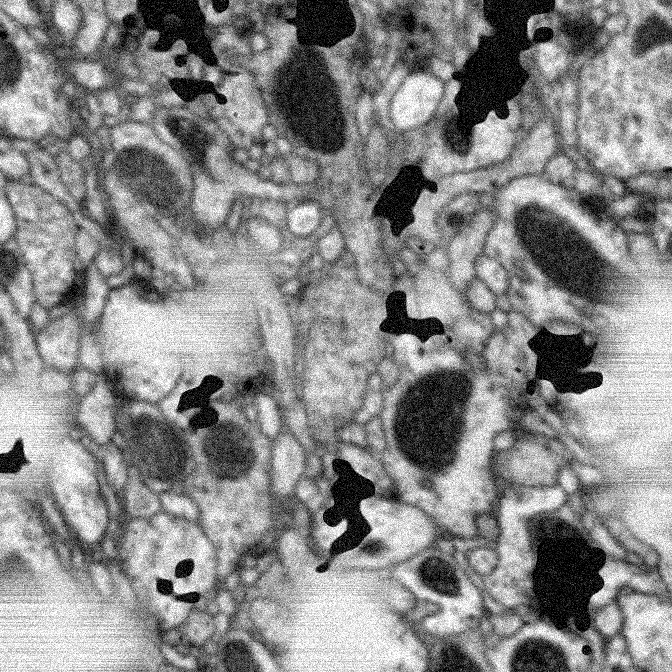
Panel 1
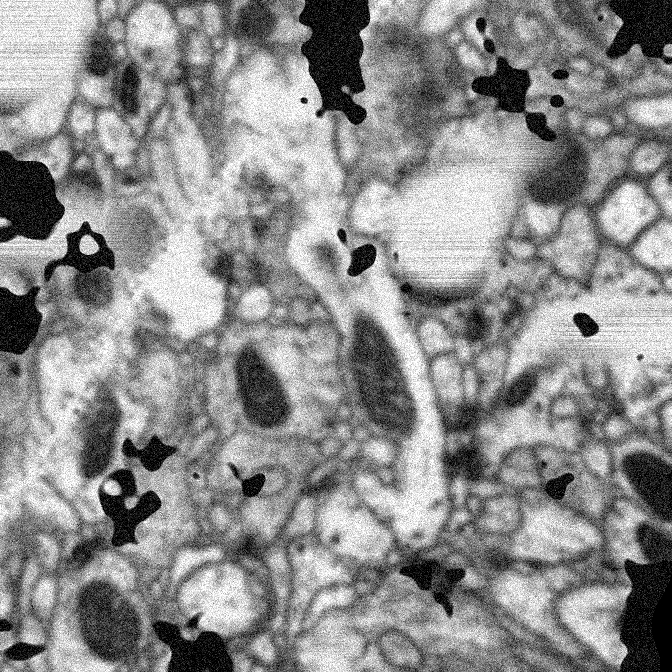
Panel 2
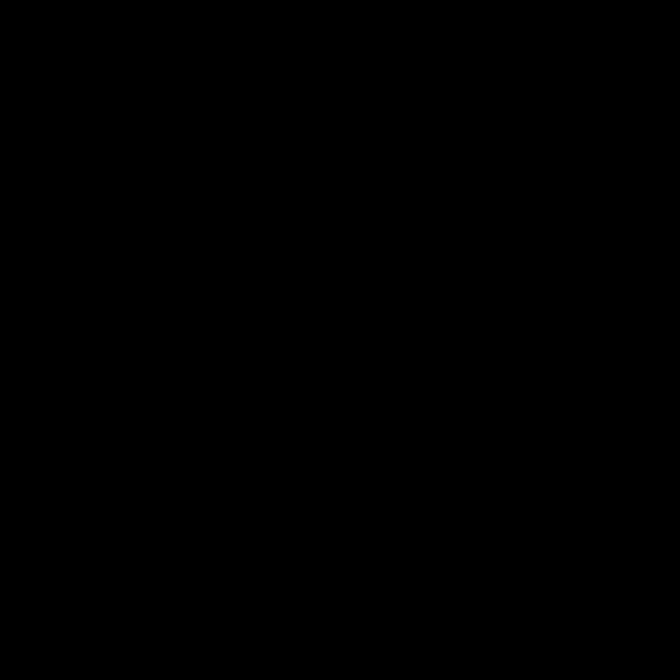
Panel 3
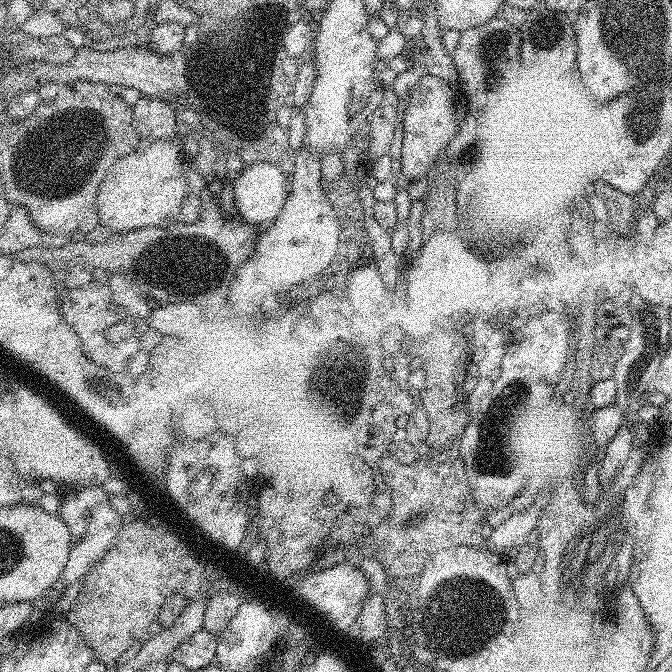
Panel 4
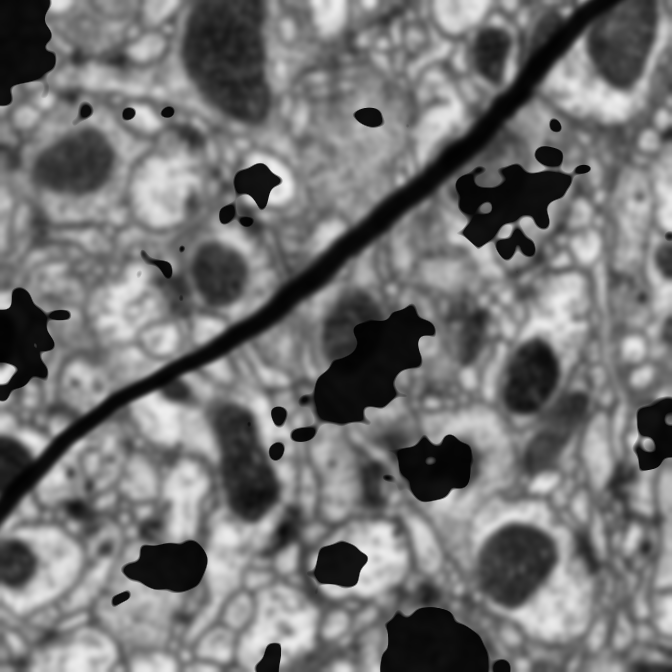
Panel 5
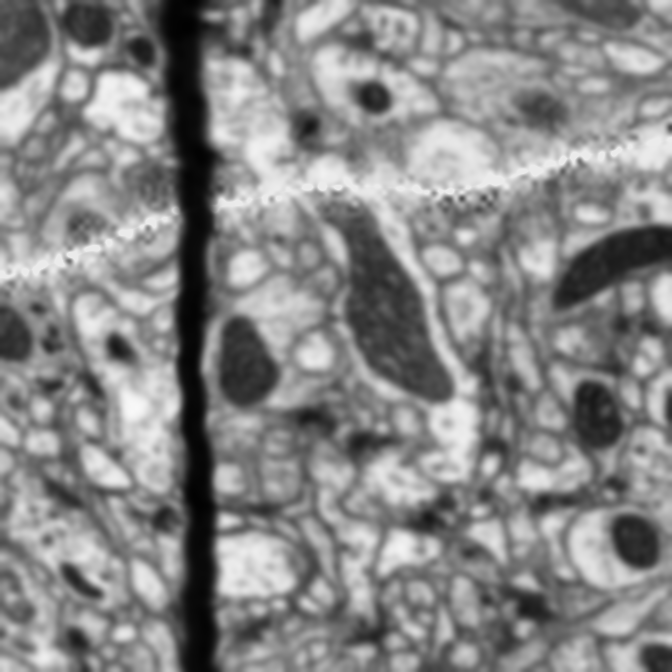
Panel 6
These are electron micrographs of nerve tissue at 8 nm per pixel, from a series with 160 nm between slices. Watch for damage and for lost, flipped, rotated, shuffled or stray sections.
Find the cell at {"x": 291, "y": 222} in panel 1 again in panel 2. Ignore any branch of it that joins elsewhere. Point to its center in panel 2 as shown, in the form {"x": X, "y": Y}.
{"x": 255, "y": 302}

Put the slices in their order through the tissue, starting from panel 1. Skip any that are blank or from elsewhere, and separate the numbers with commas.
1, 5, 4, 2, 6

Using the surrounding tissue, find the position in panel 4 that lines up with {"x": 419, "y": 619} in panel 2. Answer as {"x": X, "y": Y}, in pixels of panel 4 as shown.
{"x": 161, "y": 583}

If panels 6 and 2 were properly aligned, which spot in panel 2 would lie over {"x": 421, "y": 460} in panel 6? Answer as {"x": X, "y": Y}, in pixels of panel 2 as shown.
{"x": 376, "y": 502}

